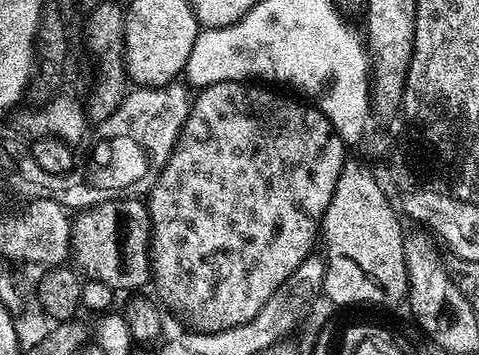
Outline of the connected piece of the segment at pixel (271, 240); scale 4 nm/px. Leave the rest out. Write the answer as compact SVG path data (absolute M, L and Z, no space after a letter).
M229 80L228 82L216 82L215 84L209 84L208 87L201 89L193 97L192 103L190 105L190 113L188 118L184 122L184 126L180 130L178 135L178 140L174 143L174 149L172 154L168 158L168 162L164 166L164 170L158 175L158 181L152 186L150 195L148 197L148 207L150 209L150 231L152 233L152 245L150 248L150 256L152 259L152 288L158 291L158 296L175 312L178 316L183 316L187 320L189 327L191 329L197 330L199 332L223 332L229 328L235 328L241 324L247 324L249 320L254 318L254 315L261 310L264 306L264 302L268 302L268 298L274 291L283 283L289 276L293 273L298 266L300 266L306 257L311 255L312 250L310 246L314 242L316 237L320 232L320 225L322 223L322 216L328 210L328 202L332 202L332 194L336 190L336 178L340 178L340 170L342 169L342 164L346 159L348 159L348 148L347 145L343 144L342 140L336 134L336 130L332 126L332 122L328 122L328 118L319 108L311 106L309 103L303 102L301 99L295 98L293 95L281 96L273 87L270 86L259 86L254 82L243 82L240 80Z

